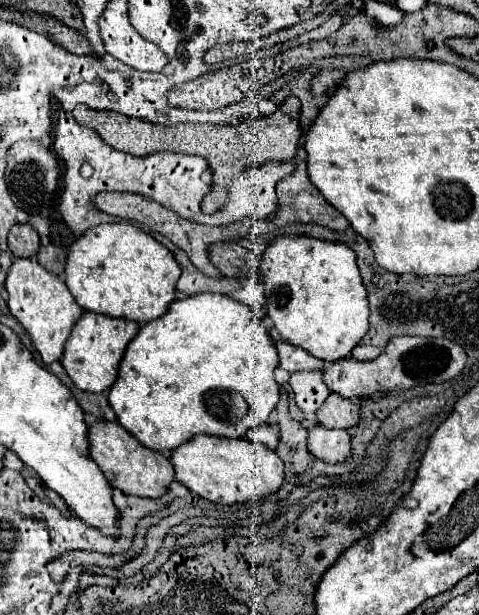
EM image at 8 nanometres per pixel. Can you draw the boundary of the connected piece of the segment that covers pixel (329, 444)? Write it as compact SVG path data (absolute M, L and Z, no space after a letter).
M318 424L308 430L308 450L328 464L344 462L350 456L350 434L348 430L322 428Z

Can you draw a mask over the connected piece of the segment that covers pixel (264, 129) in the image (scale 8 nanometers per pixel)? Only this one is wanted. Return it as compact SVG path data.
M290 96L286 98L278 110L270 116L256 116L250 120L242 120L238 126L214 126L214 124L192 124L192 122L178 122L174 128L170 126L156 126L146 122L144 118L124 116L112 110L94 110L84 104L74 108L74 118L78 124L88 126L98 132L98 136L112 148L132 154L132 156L150 156L154 152L182 152L182 154L196 154L208 160L212 170L212 188L202 200L202 212L212 214L216 212L226 200L228 184L244 170L256 168L268 160L292 160L296 154L296 146L300 140L300 100Z

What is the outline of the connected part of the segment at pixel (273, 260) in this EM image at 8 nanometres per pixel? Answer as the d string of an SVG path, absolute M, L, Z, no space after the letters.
M296 234L276 236L266 246L258 268L266 296L266 316L274 322L274 328L286 342L304 348L320 360L334 362L346 358L368 332L368 294L356 266L356 254L348 244Z

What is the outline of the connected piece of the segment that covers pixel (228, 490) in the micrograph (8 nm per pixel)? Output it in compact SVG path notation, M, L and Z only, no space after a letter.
M196 434L192 440L172 450L170 462L174 466L174 476L180 484L216 504L256 500L276 492L284 482L284 464L276 456L276 452L248 438L220 438Z

